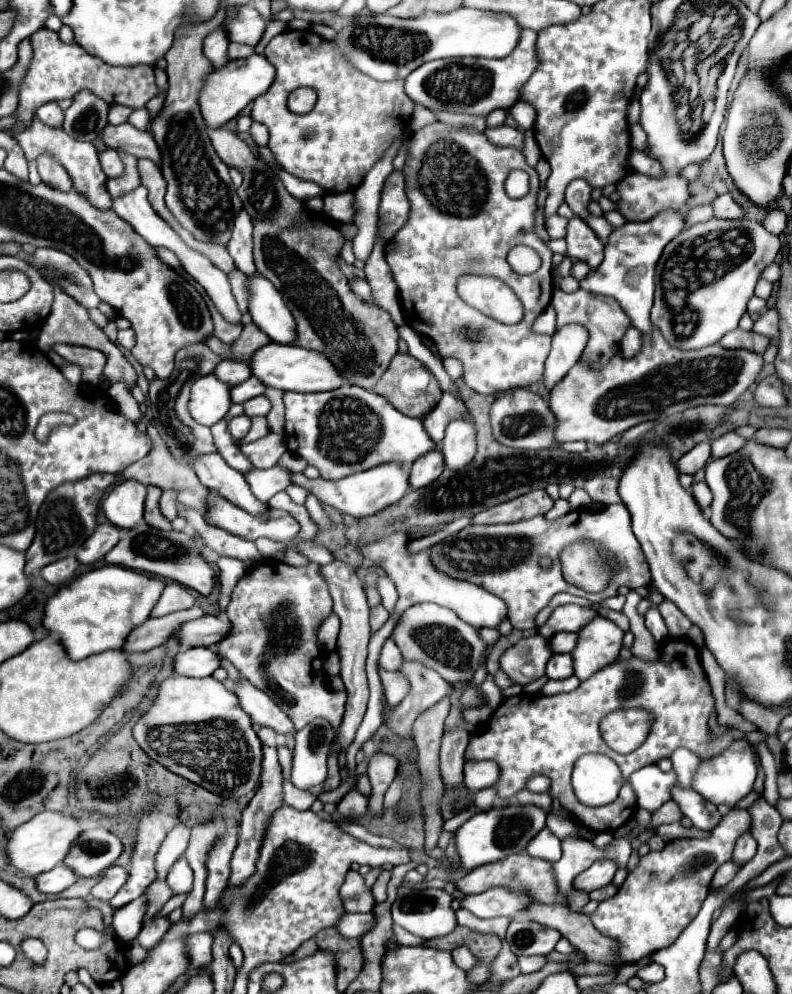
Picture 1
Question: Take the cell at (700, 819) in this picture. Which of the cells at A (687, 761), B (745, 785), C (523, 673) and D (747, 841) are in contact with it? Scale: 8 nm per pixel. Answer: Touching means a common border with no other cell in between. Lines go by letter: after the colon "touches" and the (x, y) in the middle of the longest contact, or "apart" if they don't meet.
A: touches (682, 786)
B: touches (703, 796)
C: apart
D: apart

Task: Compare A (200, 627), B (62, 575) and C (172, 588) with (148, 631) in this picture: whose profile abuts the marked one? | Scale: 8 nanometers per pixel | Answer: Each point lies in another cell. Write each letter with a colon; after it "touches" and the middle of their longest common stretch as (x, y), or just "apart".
A: touches (185, 624)
B: apart
C: touches (173, 612)

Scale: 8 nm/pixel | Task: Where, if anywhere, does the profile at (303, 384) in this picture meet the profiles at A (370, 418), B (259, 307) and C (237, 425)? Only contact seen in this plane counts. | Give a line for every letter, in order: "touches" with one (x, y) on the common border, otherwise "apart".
A: touches (314, 391)
B: touches (281, 343)
C: apart

